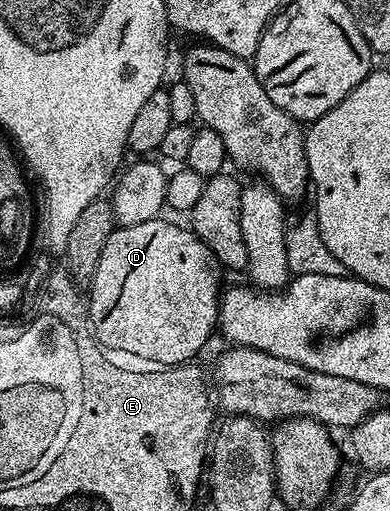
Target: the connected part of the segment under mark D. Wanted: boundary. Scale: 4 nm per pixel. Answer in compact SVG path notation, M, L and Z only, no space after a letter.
M165 217L143 221L139 225L131 225L130 227L118 226L111 233L111 237L107 237L107 245L103 245L99 265L95 269L91 286L88 288L88 290L90 289L89 295L87 291L89 321L92 323L93 332L97 336L97 342L102 348L108 349L110 352L122 351L125 355L134 355L137 359L146 359L149 362L146 364L149 365L175 367L196 360L193 358L204 349L205 342L212 337L213 331L215 335L215 328L219 323L219 300L223 294L223 282L221 283L220 274L222 275L222 272L219 270L218 261L211 253L211 249L207 249L205 242L188 226L180 227L177 223L168 223Z

